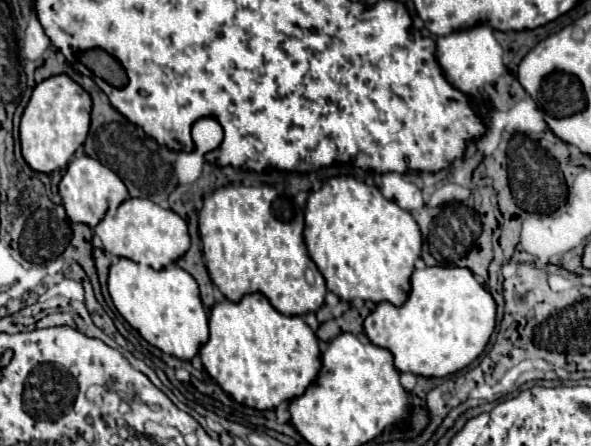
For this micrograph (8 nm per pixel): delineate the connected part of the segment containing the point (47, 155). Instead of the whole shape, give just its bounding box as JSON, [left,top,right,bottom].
[20,75,90,175]

